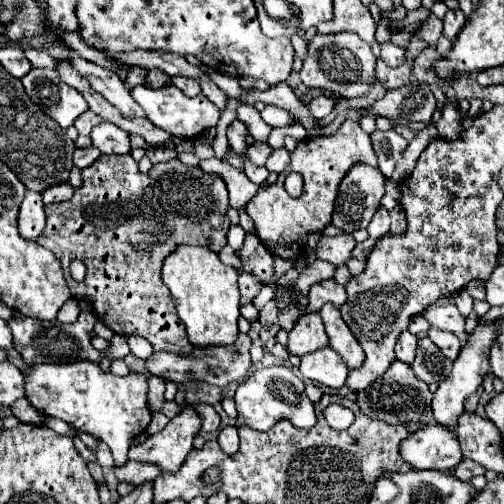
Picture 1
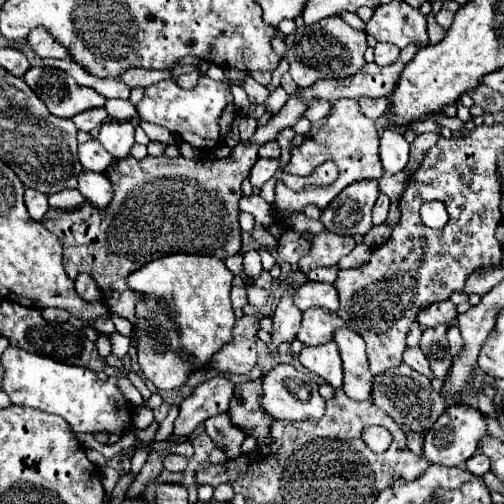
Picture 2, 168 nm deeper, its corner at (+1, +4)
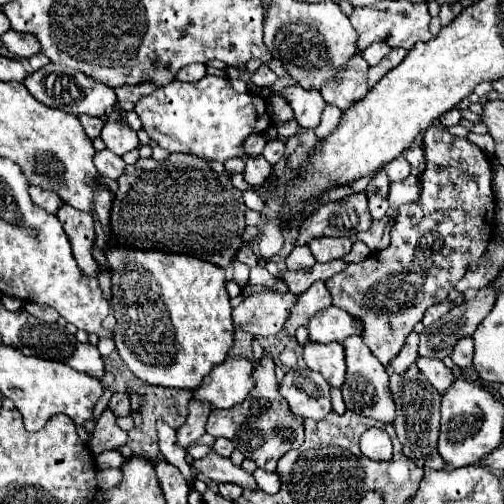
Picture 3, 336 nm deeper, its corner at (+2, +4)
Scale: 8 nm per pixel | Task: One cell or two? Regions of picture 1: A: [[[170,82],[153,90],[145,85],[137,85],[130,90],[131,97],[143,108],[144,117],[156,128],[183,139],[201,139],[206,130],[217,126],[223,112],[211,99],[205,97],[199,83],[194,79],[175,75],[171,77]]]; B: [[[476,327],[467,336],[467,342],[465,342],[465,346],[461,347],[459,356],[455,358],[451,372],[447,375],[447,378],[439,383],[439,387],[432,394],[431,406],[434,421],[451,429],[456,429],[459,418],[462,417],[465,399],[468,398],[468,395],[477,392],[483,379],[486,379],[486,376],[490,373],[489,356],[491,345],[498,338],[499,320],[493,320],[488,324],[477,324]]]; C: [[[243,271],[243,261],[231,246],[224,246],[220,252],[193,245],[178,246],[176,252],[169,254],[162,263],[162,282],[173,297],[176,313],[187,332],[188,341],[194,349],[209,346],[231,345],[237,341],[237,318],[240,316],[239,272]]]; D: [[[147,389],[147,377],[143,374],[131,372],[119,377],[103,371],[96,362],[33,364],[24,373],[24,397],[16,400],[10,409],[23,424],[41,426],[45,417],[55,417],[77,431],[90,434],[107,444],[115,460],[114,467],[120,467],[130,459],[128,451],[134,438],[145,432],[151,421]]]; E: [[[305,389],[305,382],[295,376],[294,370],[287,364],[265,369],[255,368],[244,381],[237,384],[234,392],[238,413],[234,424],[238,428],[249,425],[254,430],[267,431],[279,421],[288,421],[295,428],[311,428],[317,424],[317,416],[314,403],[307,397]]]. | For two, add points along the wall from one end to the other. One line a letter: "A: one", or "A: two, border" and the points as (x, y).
A: two, border (170, 83), (178, 87), (187, 96), (201, 93)
B: one
C: two, border (218, 253), (218, 257), (224, 263), (239, 271)
D: two, border (24, 396), (34, 407), (45, 416)
E: one

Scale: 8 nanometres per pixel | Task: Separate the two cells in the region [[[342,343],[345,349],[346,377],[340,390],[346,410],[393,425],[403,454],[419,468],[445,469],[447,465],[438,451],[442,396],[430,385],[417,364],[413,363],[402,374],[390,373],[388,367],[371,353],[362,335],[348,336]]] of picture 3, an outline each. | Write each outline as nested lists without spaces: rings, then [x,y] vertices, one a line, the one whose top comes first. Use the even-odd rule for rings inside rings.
[[[362,335],[348,336],[342,343],[345,349],[346,377],[340,390],[346,410],[392,425],[396,420],[396,406],[390,390],[388,367],[371,353],[363,342]]]
[[[416,363],[402,374],[390,373],[390,390],[396,406],[396,420],[392,424],[402,445],[402,452],[421,469],[443,470],[447,467],[438,451],[440,408],[442,396],[427,381]]]

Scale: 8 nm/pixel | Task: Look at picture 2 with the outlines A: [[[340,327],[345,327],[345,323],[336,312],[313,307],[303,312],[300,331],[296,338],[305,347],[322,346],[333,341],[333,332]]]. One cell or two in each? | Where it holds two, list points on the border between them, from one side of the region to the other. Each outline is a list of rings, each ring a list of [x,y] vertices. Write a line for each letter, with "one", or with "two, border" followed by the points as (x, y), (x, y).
A: one

